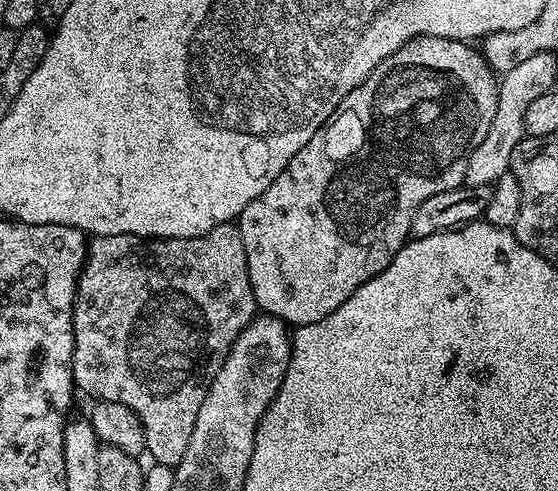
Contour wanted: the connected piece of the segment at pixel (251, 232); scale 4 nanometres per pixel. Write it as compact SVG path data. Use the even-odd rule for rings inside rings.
M416 37L414 41L399 47L395 55L383 59L383 63L379 63L379 67L375 67L375 71L371 71L371 75L367 75L367 79L359 83L359 87L352 89L341 100L339 107L329 116L323 128L315 131L311 139L307 139L307 147L297 152L295 159L291 159L291 163L279 175L279 179L275 179L275 183L271 183L271 187L267 187L267 191L263 191L259 199L247 203L239 218L239 228L243 239L243 251L247 251L247 271L251 279L251 291L262 314L277 317L290 327L319 323L319 319L331 315L335 307L351 299L351 295L356 289L363 287L363 283L367 283L385 270L395 254L405 246L406 241L410 240L411 219L426 199L431 199L431 195L439 195L439 191L460 189L465 185L469 156L475 151L475 147L479 147L479 143L483 143L483 135L487 135L491 119L495 119L493 110L495 101L490 96L488 79L481 77L480 71L469 61L449 62L449 49L451 43L446 37ZM453 81L461 88L461 93L465 97L453 97ZM473 85L478 85L477 93L481 97L469 97L473 93Z

